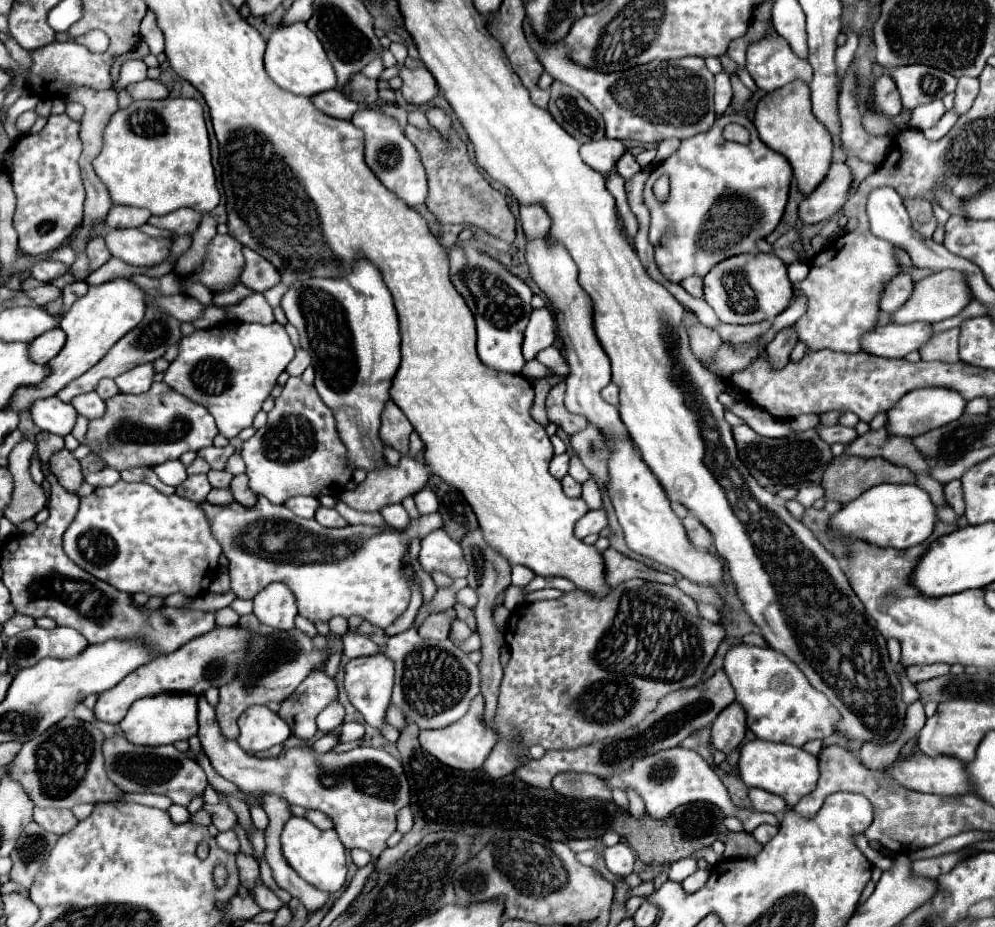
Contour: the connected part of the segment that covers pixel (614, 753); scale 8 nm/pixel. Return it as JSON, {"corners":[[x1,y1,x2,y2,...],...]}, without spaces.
{"corners":[[717,671,711,679,707,679,705,683,701,683,697,687,681,689,681,691,673,691,671,695,665,695,659,701,659,707,651,715,647,715,647,719,643,719,643,723,629,727,627,731,623,731,623,735,619,735,615,739,601,739,587,747,565,749,565,751,547,751,541,759,531,759,529,767,521,765,519,769,515,769,515,775,517,775,517,779,523,779,523,783,527,783,531,787,539,787,539,789,549,789,551,779,559,771,585,771,585,773,593,773,597,777,613,775,617,771,629,769,635,759,657,753,661,749,677,747,685,737,693,735,699,729,705,729,709,723,713,723,713,719,733,701,735,701,735,691,733,691,727,675,723,671]]}

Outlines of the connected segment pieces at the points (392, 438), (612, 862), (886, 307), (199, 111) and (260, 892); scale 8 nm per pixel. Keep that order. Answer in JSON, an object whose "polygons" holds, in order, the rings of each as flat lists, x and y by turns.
{"polygons":[[[387,401,381,413,381,439,393,449,397,449,401,455,405,455,409,447,411,431,413,427,403,415,403,411,393,401]],[[617,843,613,847,605,847,603,859,605,859,607,869,611,873,615,873,615,875,629,875,633,871,635,855,633,855,631,847,625,845,625,843]],[[907,273,893,275,887,281,887,287,883,287,883,295,881,295,879,307,885,313,893,313,897,307,901,307,909,299,911,291,913,291,913,281,911,281,911,277]],[[167,97,161,101,133,101,127,109,119,109,105,127,103,149,95,157,93,169,107,187,115,205,143,207,149,209,151,215,167,215,181,207,211,213,219,205,203,107,195,99]],[[257,885,255,889,251,889,251,893,255,895,257,903,267,911,277,911,279,907,283,907,283,901,271,889,267,889,265,885]]]}

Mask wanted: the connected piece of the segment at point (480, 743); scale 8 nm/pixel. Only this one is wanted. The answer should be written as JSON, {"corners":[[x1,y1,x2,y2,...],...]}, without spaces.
{"corners":[[477,695,471,701,471,707,467,711,467,715,463,715,463,719,455,721,453,725,447,725,443,729,431,729,431,731,419,731,419,743,421,747,435,755,435,759,439,759,443,765,447,767,455,767,459,771,475,771,481,769,483,761,487,759,487,755,491,753,491,749,497,743,497,735,481,721,483,715,483,697]]}

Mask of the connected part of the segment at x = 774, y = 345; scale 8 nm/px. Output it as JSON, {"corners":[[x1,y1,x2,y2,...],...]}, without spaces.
{"corners":[[791,327,777,333,777,337,765,347,765,355,767,355,767,361,771,363,771,367,775,367,775,369,785,367,789,363,789,353,793,351,795,343,797,343,797,337,791,331]]}

